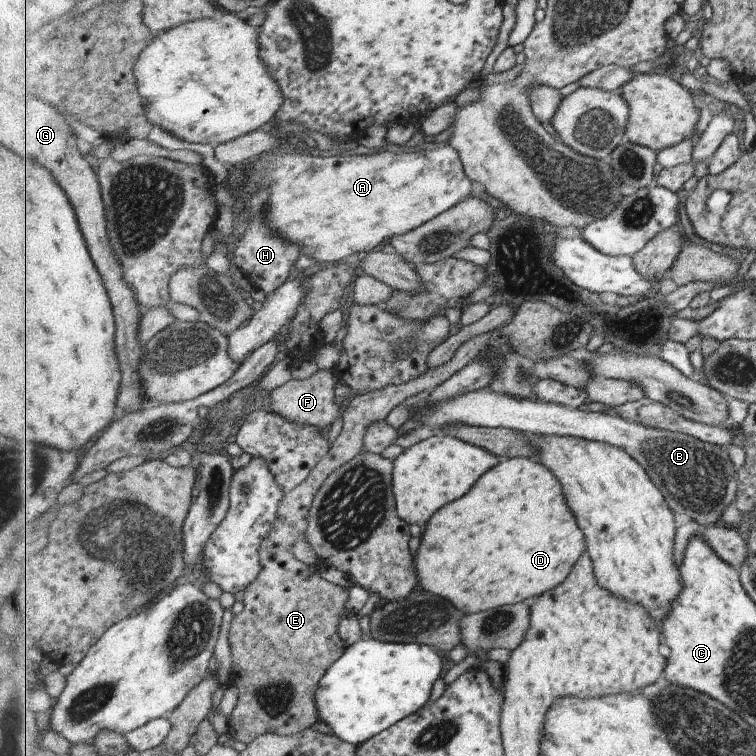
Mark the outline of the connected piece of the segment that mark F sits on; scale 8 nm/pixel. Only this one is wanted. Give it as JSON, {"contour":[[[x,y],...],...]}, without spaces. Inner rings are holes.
{"contour":[[[318,370],[315,374],[307,379],[291,379],[285,384],[281,384],[279,388],[271,390],[270,408],[272,412],[277,412],[279,416],[283,416],[289,422],[295,424],[311,424],[313,428],[327,431],[331,424],[337,418],[343,417],[345,406],[337,404],[337,394],[335,394],[335,385],[338,384],[336,370]]]}

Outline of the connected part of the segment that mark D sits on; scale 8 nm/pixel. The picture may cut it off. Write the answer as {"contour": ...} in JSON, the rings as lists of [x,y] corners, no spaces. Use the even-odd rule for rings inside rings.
{"contour":[[[515,457],[511,460],[505,460],[503,464],[495,466],[491,472],[487,472],[487,476],[483,476],[483,480],[479,480],[479,484],[475,484],[475,488],[463,498],[463,500],[455,500],[455,504],[447,504],[447,508],[443,508],[443,512],[437,512],[435,518],[431,520],[431,524],[427,526],[427,532],[425,532],[425,538],[423,538],[423,544],[417,548],[415,553],[414,563],[417,564],[417,570],[419,570],[419,587],[421,587],[425,592],[429,594],[434,594],[435,596],[440,596],[449,600],[455,608],[459,608],[459,612],[467,610],[466,615],[475,614],[478,612],[483,612],[483,610],[501,608],[503,604],[511,602],[525,602],[525,600],[533,598],[538,598],[546,592],[553,591],[562,582],[565,582],[570,576],[571,571],[574,570],[575,564],[579,562],[583,554],[587,551],[587,541],[586,536],[583,534],[583,530],[579,528],[577,524],[577,518],[573,514],[573,510],[569,508],[569,502],[567,502],[567,496],[565,496],[565,490],[563,490],[563,484],[559,482],[559,478],[555,476],[554,472],[551,472],[547,465],[539,464],[539,461],[535,459],[530,459],[527,457]],[[463,530],[481,530],[481,540],[479,540],[479,550],[463,550],[465,544],[469,542],[465,532]]]}

